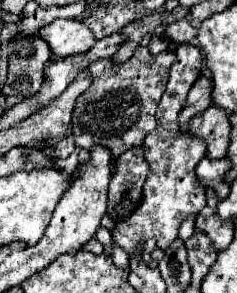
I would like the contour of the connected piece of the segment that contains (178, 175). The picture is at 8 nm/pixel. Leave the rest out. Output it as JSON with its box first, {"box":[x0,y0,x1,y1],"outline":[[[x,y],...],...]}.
{"box":[111,45,207,255],"outline":[[[179,45],[177,47],[177,61],[171,67],[171,77],[167,83],[167,89],[159,101],[157,107],[157,129],[147,133],[143,141],[143,151],[145,159],[149,163],[149,173],[147,181],[143,185],[143,203],[139,209],[129,215],[129,221],[119,221],[115,229],[111,231],[112,239],[119,243],[128,255],[133,255],[135,247],[139,241],[147,241],[151,237],[157,239],[157,245],[161,249],[167,249],[169,243],[177,239],[177,231],[181,221],[189,213],[199,213],[205,207],[205,187],[199,183],[195,175],[197,163],[205,157],[207,147],[205,141],[199,139],[193,133],[183,133],[179,129],[179,113],[185,105],[187,93],[201,75],[203,69],[203,55],[195,45]]]}

